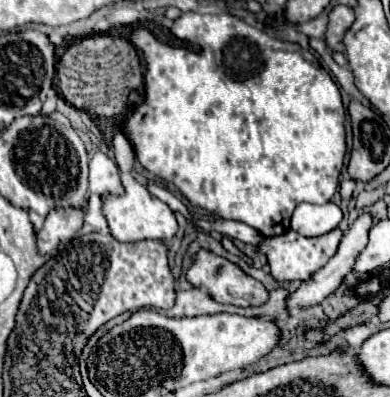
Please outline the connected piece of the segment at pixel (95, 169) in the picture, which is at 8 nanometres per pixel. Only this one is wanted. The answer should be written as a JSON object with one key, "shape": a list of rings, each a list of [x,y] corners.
{"shape":[[[103,152],[93,154],[93,158],[89,162],[89,190],[91,190],[91,194],[99,194],[99,196],[123,194],[119,168]]]}

